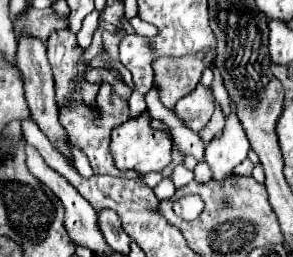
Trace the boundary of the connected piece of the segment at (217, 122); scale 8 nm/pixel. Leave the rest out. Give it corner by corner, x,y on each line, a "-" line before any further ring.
215,103
215,113
213,113
211,121
209,121
209,123
205,125
205,129
199,133
201,139
203,139
203,141
211,141
213,137
217,137
217,133
221,133
223,125
225,125
225,115
223,115
219,103

